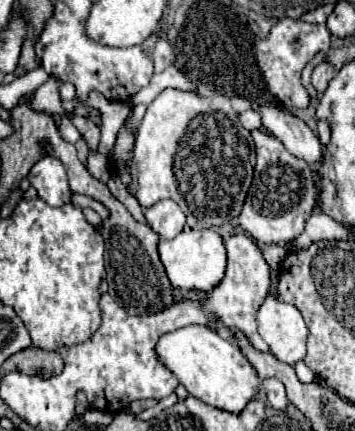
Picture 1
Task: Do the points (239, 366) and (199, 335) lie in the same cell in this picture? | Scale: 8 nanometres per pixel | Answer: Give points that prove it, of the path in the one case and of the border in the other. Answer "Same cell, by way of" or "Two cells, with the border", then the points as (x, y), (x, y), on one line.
Same cell, by way of (221, 361)

